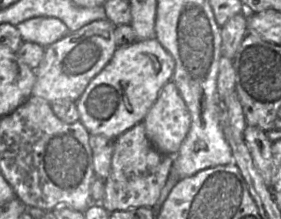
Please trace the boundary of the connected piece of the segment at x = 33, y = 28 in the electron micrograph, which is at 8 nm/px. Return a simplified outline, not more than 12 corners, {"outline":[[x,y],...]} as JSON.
{"outline":[[55,17],[16,25],[23,42],[44,48],[70,33]]}

